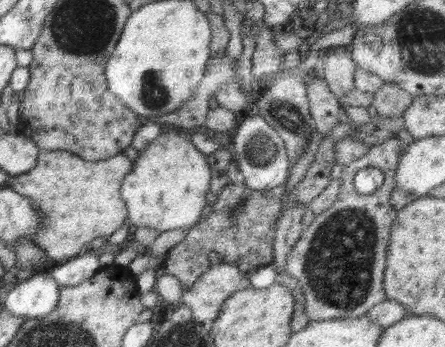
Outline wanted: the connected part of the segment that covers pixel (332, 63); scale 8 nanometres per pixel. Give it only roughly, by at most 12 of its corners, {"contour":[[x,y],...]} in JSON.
{"contour":[[348,48],[322,57],[330,92],[340,98],[355,89],[356,65]]}

